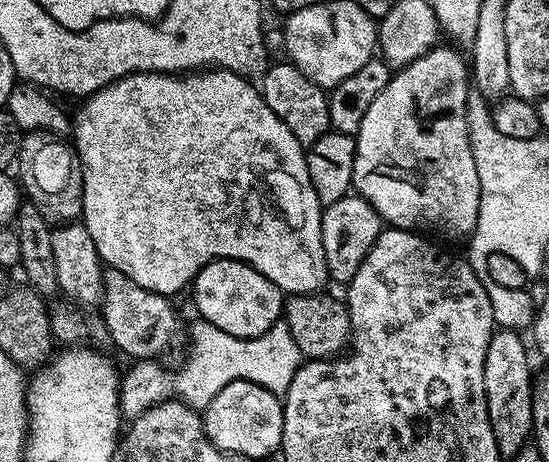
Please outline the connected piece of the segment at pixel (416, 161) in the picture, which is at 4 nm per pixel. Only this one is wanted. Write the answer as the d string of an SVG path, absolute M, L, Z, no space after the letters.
M432 48L427 54L415 58L415 62L390 75L379 98L375 98L367 109L363 126L359 126L355 137L357 153L352 191L366 200L386 225L410 230L434 228L449 236L468 237L477 226L481 187L467 134L471 68L466 57L464 60L456 52L458 49L453 48Z

